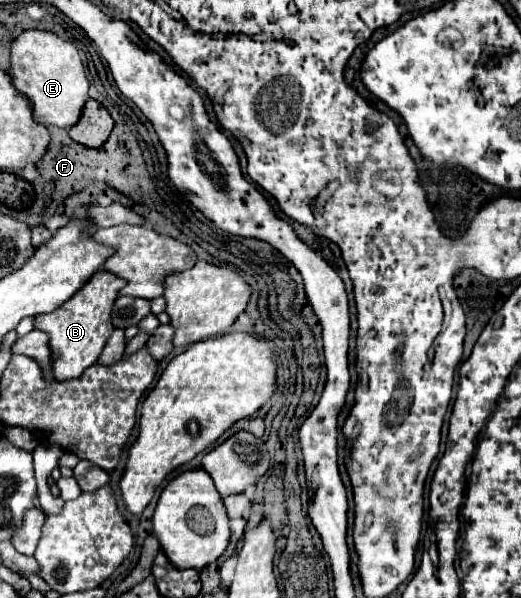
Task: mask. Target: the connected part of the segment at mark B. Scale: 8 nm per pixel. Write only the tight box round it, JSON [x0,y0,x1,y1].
[35,270,125,382]

